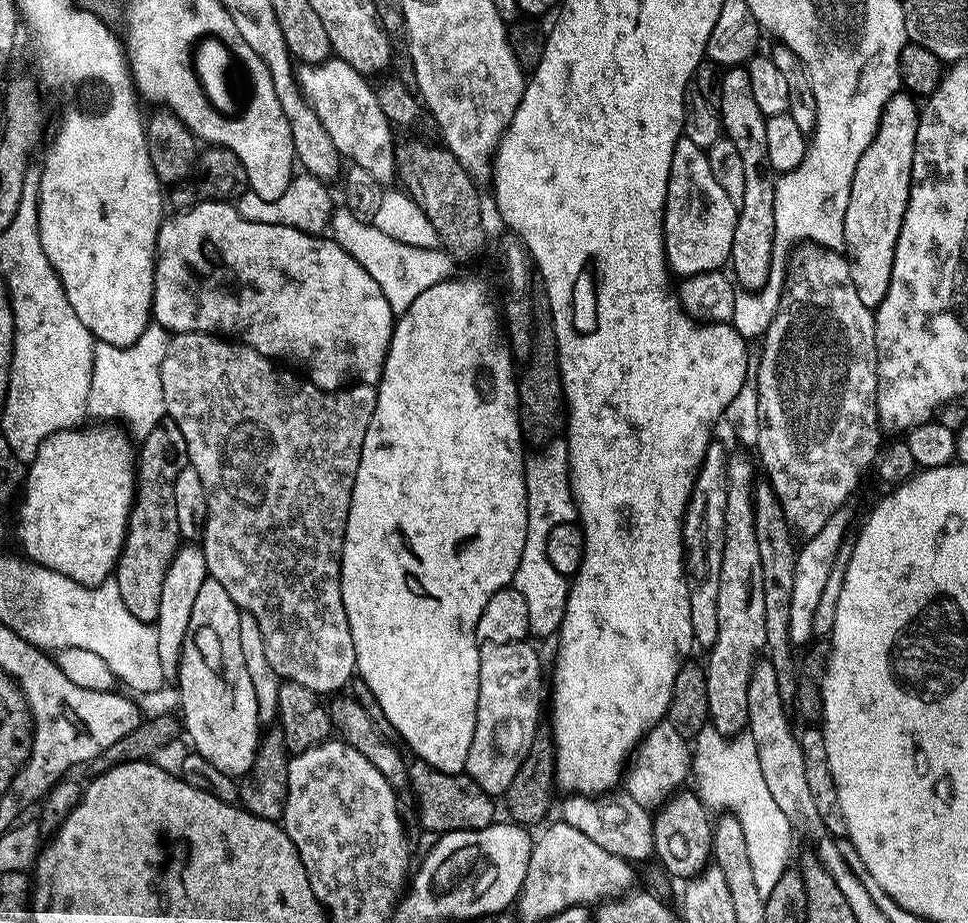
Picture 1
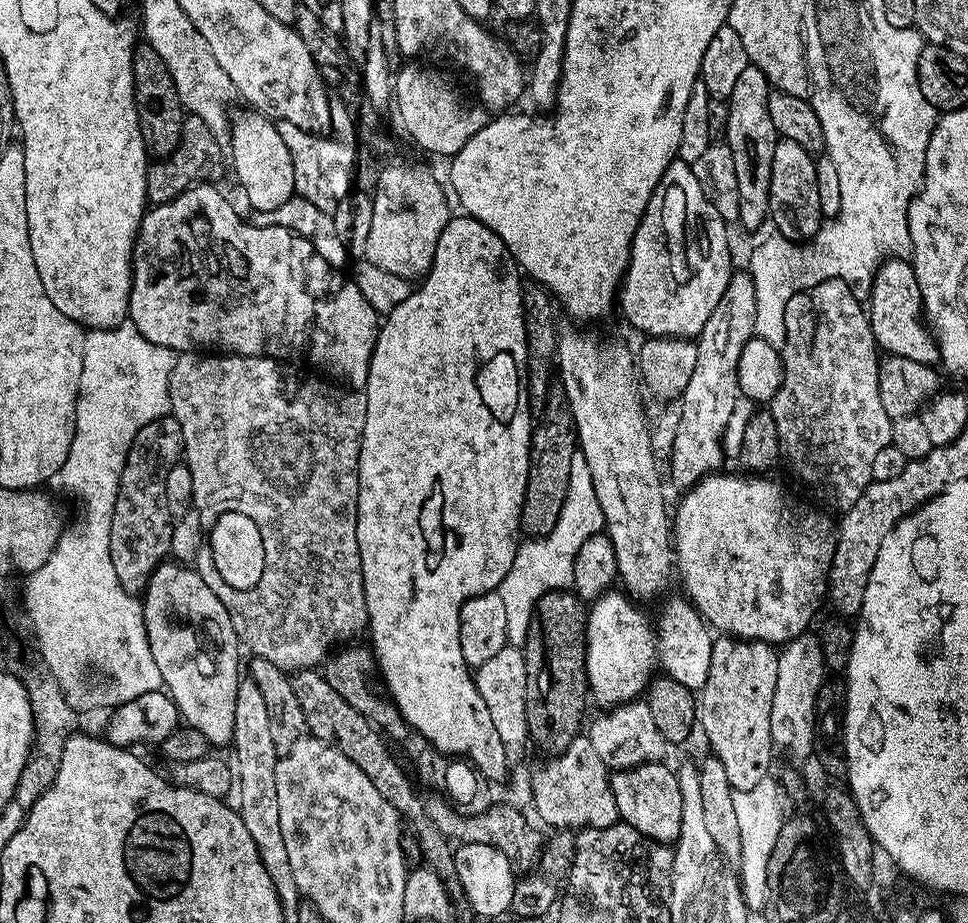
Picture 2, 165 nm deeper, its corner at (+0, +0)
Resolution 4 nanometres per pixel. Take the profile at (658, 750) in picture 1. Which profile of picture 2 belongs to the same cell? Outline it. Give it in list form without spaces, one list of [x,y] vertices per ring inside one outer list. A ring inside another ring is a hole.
[[[644,700],[629,701],[607,709],[592,722],[589,721],[586,735],[603,764],[613,771],[637,768],[637,766],[663,761],[670,745],[656,727],[649,706]]]

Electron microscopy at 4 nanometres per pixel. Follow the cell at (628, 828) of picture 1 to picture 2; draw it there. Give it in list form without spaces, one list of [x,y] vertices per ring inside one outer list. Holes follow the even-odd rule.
[[[581,734],[574,738],[574,742],[570,742],[570,746],[564,752],[561,752],[559,756],[549,759],[548,764],[544,764],[541,768],[536,768],[532,772],[532,804],[536,807],[536,812],[540,815],[540,820],[544,824],[549,824],[552,830],[579,830],[582,828],[608,828],[612,824],[617,823],[620,820],[618,814],[618,806],[614,802],[614,794],[612,793],[612,782],[610,779],[610,770],[603,764],[602,760],[598,758],[597,751],[591,746],[591,742],[587,735]]]

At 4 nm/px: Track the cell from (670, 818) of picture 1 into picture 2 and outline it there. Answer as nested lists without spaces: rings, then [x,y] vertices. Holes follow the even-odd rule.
[[[664,762],[649,763],[613,771],[610,779],[620,820],[648,839],[672,846],[682,830],[682,790],[678,786],[676,772],[666,765]]]

